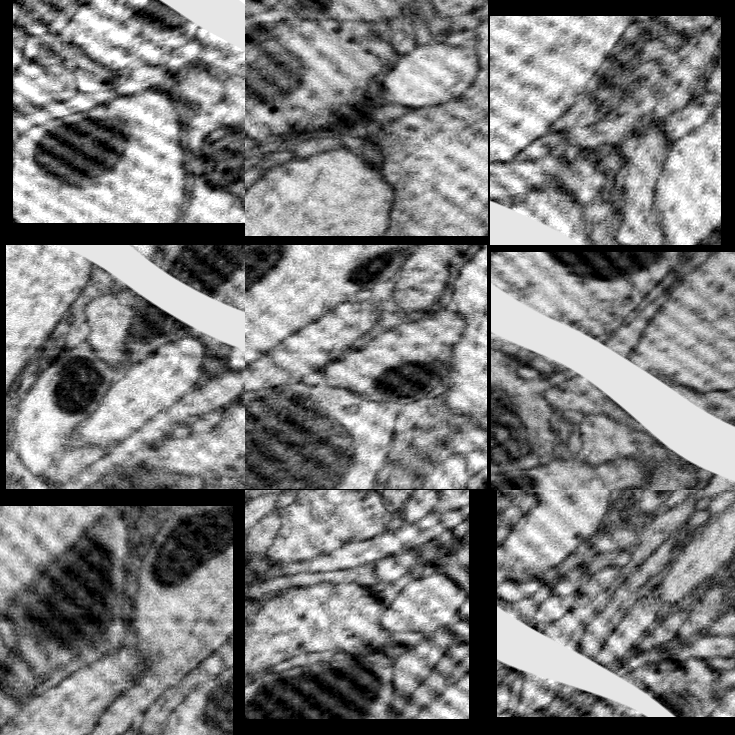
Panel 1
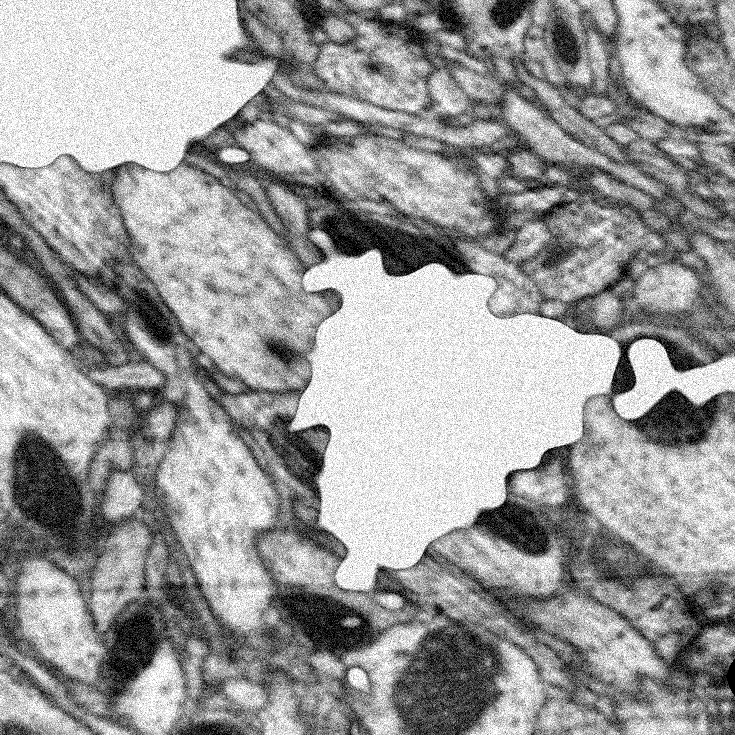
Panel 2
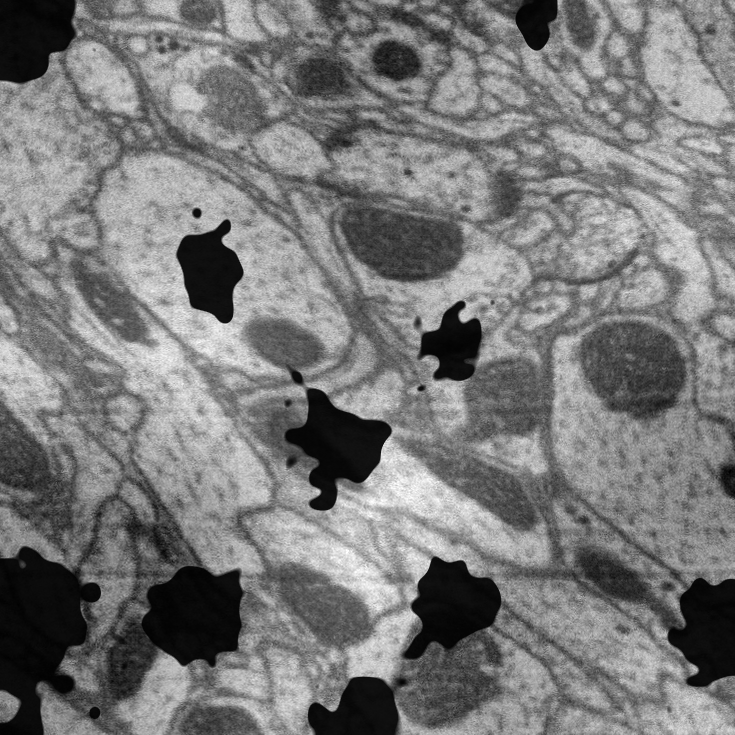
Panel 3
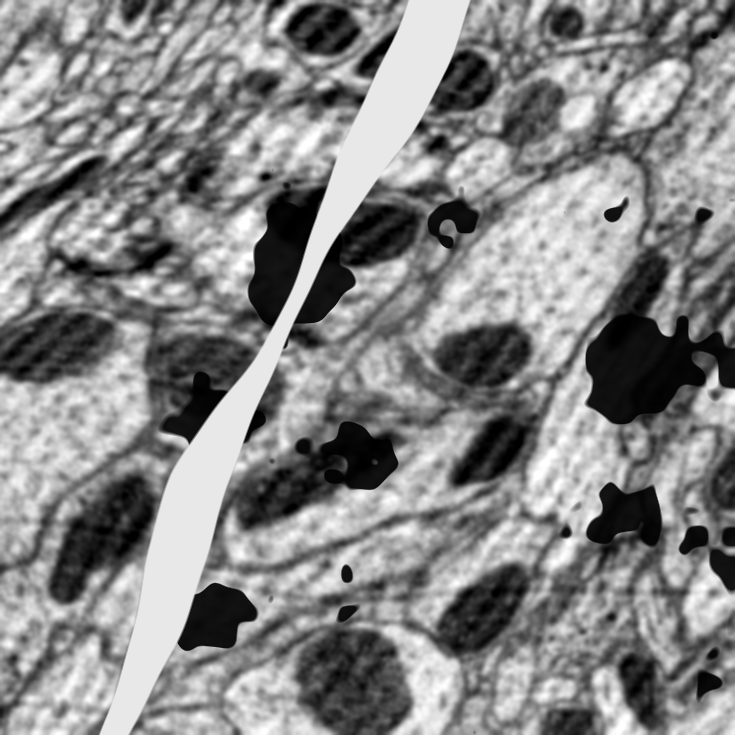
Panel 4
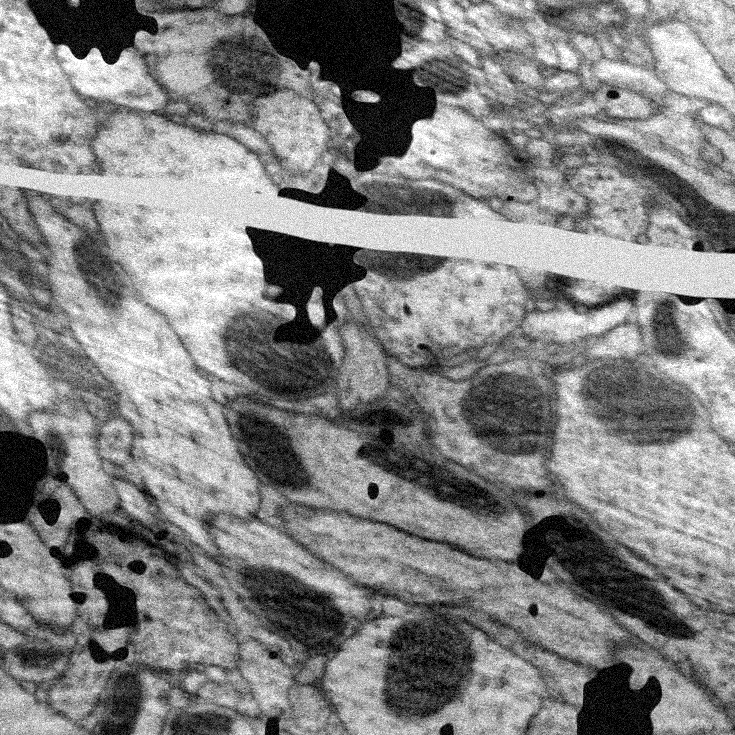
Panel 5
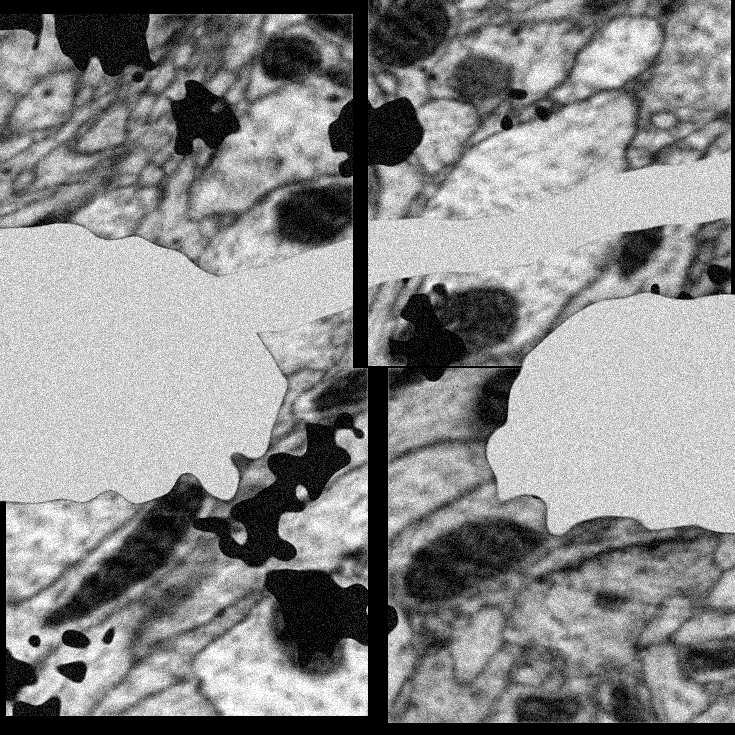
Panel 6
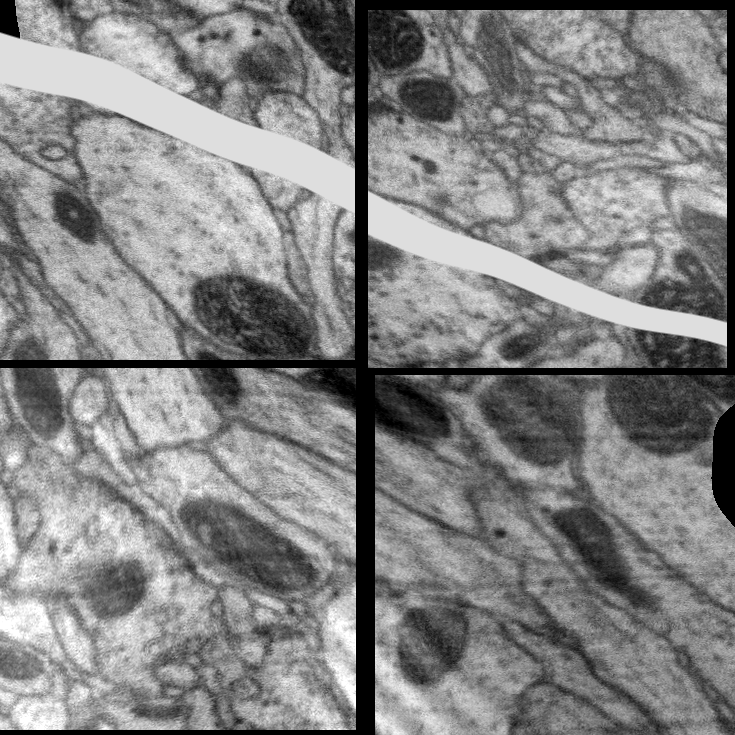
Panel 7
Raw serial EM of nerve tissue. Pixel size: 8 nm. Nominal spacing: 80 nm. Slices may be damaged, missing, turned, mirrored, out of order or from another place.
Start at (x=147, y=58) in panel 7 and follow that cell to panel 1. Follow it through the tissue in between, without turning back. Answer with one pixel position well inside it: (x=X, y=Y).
(x=434, y=73)

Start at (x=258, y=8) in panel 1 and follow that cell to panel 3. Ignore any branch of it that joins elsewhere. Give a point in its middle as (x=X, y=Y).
(x=239, y=21)

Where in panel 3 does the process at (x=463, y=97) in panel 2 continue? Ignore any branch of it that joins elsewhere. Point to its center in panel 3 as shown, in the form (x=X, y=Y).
(x=455, y=95)

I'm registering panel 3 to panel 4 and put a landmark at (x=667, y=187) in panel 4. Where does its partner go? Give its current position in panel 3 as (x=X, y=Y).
(x=76, y=171)

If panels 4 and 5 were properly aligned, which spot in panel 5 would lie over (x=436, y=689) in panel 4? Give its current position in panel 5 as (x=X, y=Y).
(x=352, y=688)

